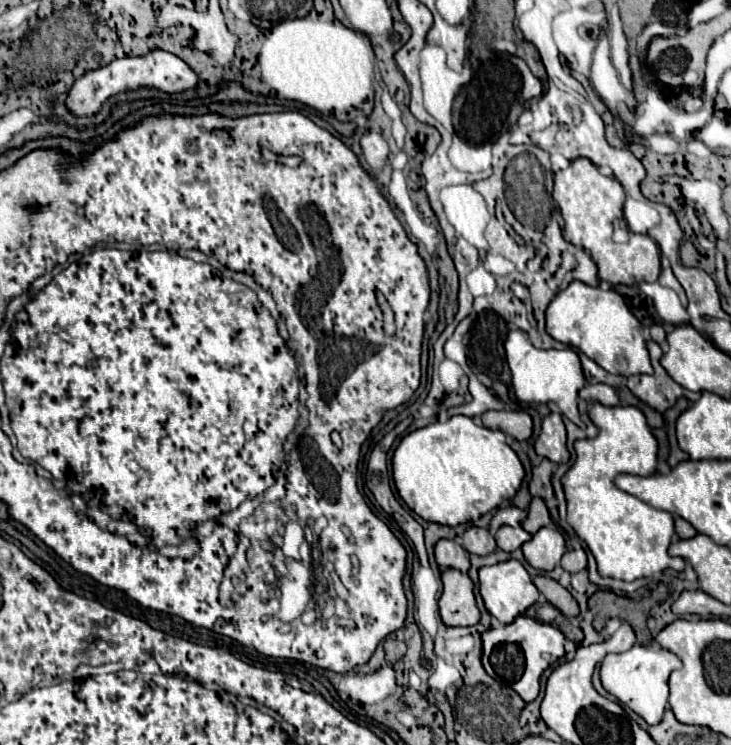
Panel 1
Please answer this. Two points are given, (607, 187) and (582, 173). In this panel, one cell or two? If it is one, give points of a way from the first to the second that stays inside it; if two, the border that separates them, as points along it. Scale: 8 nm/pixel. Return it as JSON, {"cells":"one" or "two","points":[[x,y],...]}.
{"cells":"one","points":[[595,178]]}

